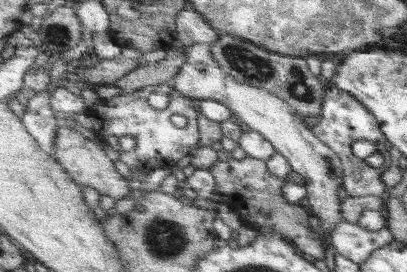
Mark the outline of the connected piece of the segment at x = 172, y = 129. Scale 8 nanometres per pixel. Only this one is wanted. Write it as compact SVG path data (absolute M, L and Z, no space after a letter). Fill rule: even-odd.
M149 85L131 94L123 94L109 100L101 100L97 107L87 109L87 116L93 120L92 134L96 134L105 144L119 151L119 161L129 169L145 174L157 167L173 167L184 157L191 155L196 143L200 141L198 133L199 112L198 101L177 93L174 89L169 93L169 104L166 109L153 109L147 102L154 93L156 86ZM179 114L187 118L187 125L183 129L175 127L170 121L172 115ZM123 135L133 135L138 145L130 151L120 150L119 138Z

